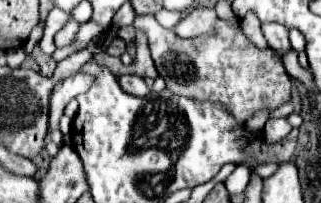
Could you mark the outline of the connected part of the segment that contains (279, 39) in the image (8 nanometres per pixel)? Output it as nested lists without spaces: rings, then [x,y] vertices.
[[[265,22],[265,24],[261,24],[261,28],[263,28],[263,34],[265,34],[269,46],[273,46],[275,50],[285,54],[291,48],[291,44],[289,44],[289,30],[285,26],[273,24],[273,22]]]

